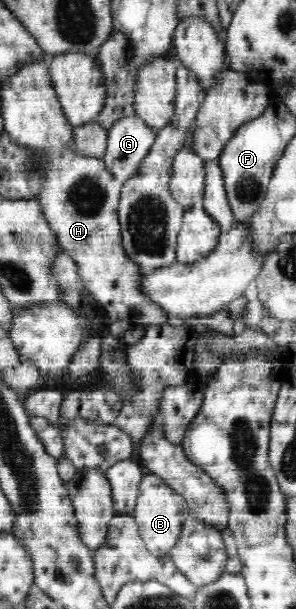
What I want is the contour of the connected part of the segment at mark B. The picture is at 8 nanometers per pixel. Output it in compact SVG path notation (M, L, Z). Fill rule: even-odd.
M150 473L142 477L135 507L132 512L146 548L159 558L168 556L181 537L185 524L192 518L186 499L168 486L158 475Z

